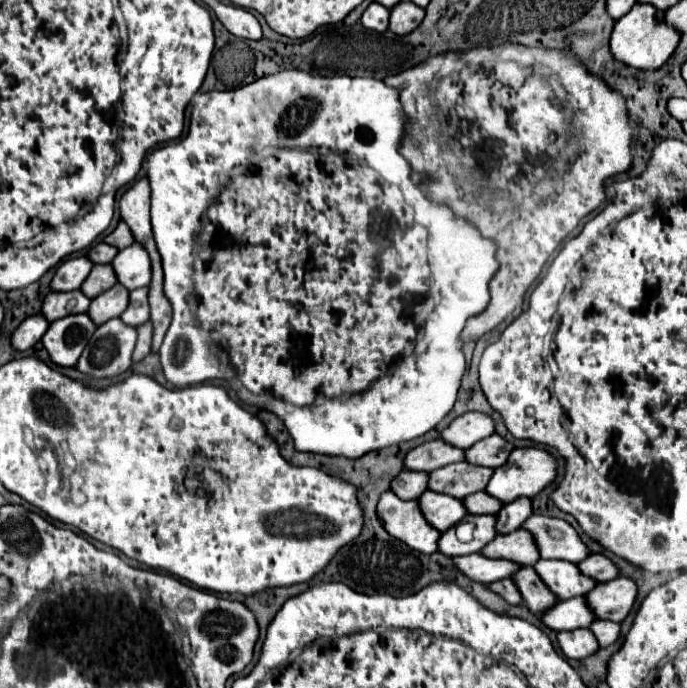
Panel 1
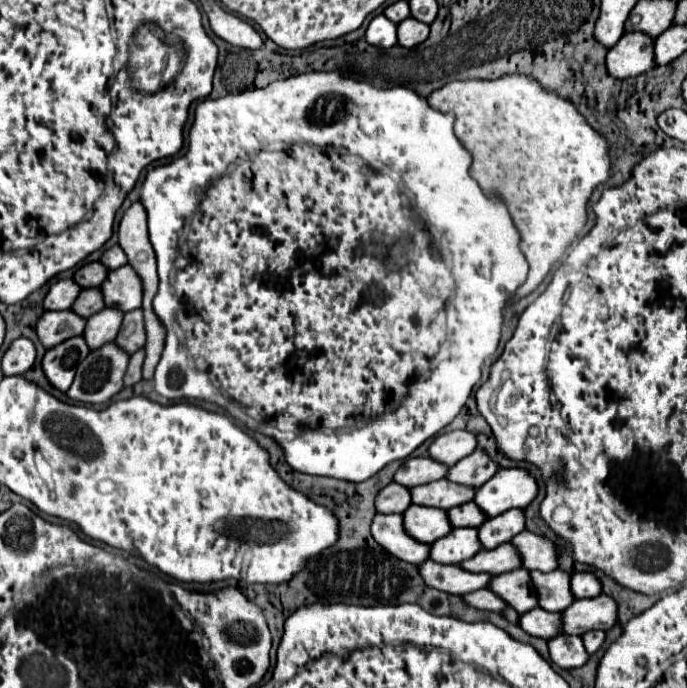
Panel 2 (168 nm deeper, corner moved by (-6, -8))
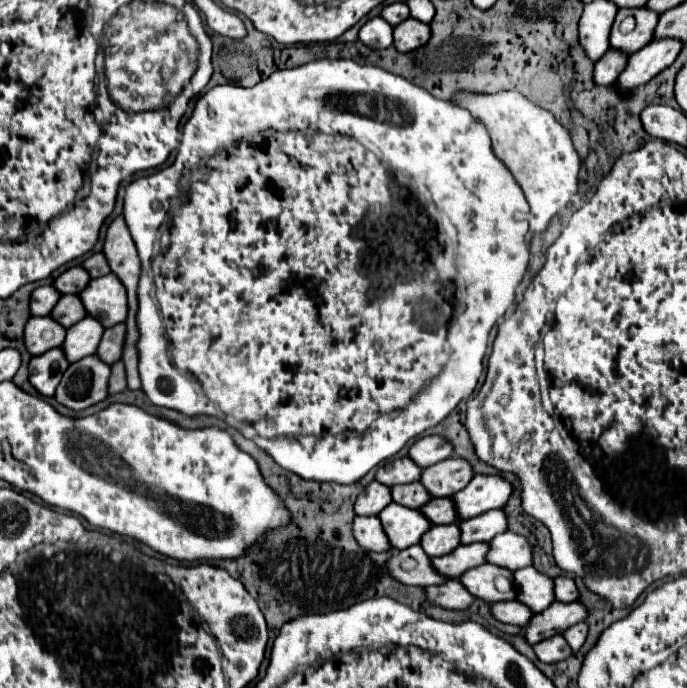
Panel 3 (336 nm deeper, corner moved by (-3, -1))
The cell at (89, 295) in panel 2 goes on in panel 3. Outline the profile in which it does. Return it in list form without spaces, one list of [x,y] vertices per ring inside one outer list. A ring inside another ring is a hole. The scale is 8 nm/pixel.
[[[65,294],[65,296],[59,298],[59,302],[53,308],[51,316],[55,320],[59,320],[59,324],[69,328],[69,326],[77,324],[81,318],[85,318],[87,312],[85,312],[85,306],[83,306],[83,302],[77,294]]]

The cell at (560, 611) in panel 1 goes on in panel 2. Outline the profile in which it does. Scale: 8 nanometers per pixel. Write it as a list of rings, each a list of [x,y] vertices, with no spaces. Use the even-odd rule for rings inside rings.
[[[530,609],[520,615],[518,619],[520,627],[540,639],[554,639],[560,635],[560,615],[558,613],[546,613],[544,609]]]

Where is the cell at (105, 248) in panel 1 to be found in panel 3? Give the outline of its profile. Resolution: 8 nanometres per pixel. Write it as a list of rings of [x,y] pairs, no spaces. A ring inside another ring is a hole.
[[[71,266],[69,270],[65,270],[57,280],[55,280],[55,288],[61,294],[79,294],[87,284],[89,284],[91,276],[83,266]]]

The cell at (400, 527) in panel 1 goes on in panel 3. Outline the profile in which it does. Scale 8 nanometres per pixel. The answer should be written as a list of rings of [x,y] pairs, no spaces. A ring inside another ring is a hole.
[[[357,516],[353,522],[353,532],[359,544],[373,552],[387,552],[391,550],[391,542],[383,530],[379,516]]]

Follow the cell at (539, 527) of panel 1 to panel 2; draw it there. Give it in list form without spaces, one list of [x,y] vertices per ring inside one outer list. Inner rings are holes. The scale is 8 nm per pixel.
[[[522,531],[510,543],[518,551],[518,557],[522,559],[522,569],[554,571],[558,567],[556,549],[548,539],[534,535],[530,531]]]

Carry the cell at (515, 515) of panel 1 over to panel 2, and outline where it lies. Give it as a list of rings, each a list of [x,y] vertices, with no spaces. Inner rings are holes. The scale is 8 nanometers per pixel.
[[[510,509],[498,517],[486,519],[478,527],[478,539],[482,543],[482,549],[494,549],[500,543],[508,543],[522,529],[524,529],[524,511]]]

